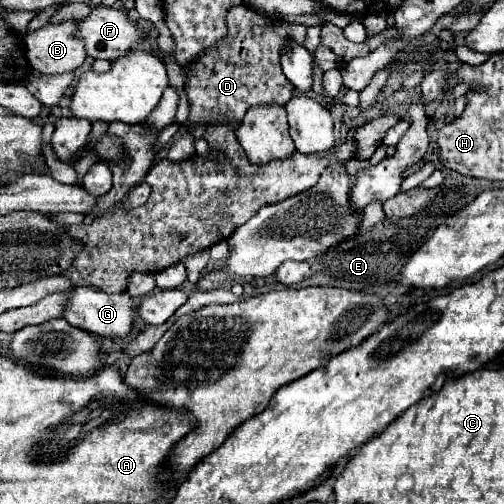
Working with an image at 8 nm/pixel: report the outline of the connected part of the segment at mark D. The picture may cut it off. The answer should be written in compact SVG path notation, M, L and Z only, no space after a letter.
M240 4L228 10L226 14L226 36L212 48L202 50L196 54L190 62L188 78L184 84L184 90L190 100L190 122L182 126L182 130L192 130L196 122L216 122L216 120L228 120L228 122L240 122L250 106L262 106L262 104L286 104L294 92L290 92L288 78L284 76L280 68L280 48L286 40L294 40L298 44L304 42L306 28L300 24L290 24L284 20L272 20L264 14L254 12L252 8Z

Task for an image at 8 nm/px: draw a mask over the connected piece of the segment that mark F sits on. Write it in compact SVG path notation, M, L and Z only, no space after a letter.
M98 6L92 10L92 14L84 22L78 22L78 38L84 40L88 56L92 56L92 58L116 60L116 58L128 54L130 50L134 50L146 36L148 34L138 24L130 22L130 16L126 10Z

